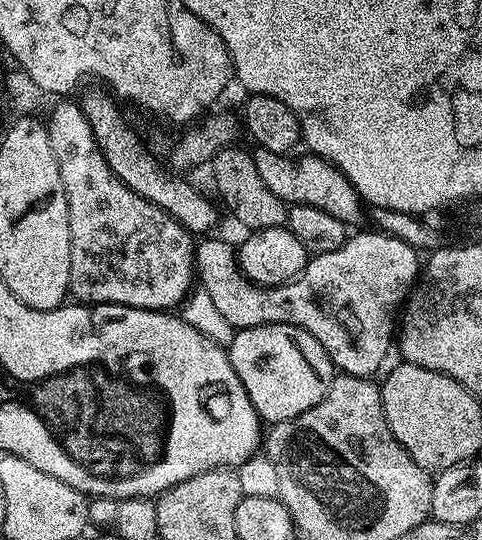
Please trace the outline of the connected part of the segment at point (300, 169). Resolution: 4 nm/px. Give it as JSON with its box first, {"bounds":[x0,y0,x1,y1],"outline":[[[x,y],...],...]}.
{"bounds":[252,147,365,226],"outline":[[[255,147],[252,155],[258,172],[261,173],[262,182],[266,184],[270,192],[274,193],[274,196],[282,199],[285,205],[304,203],[322,208],[324,212],[329,212],[347,226],[354,226],[362,220],[365,221],[364,201],[357,192],[356,186],[350,184],[349,178],[324,158],[305,154],[306,156],[298,160],[296,156],[274,153],[270,149],[260,147]]]}

